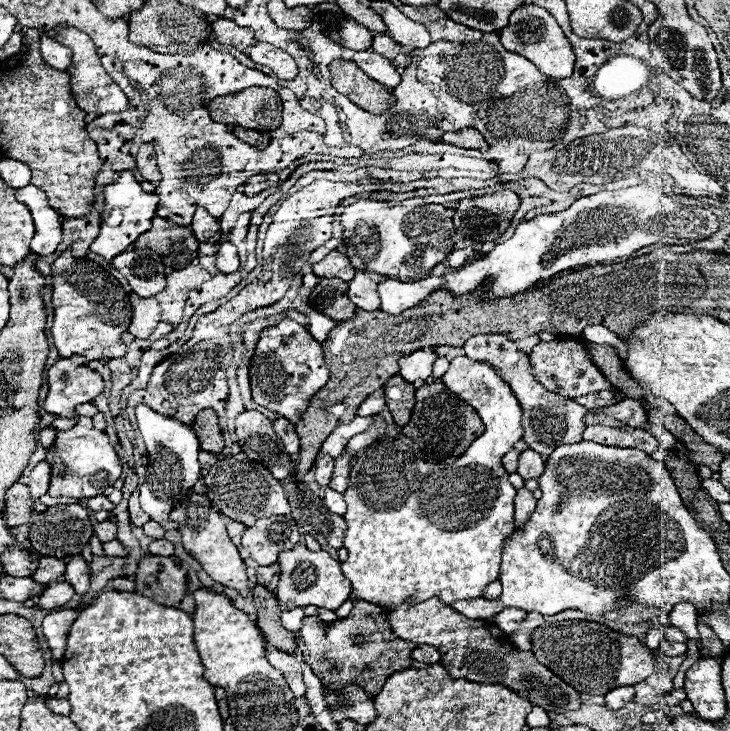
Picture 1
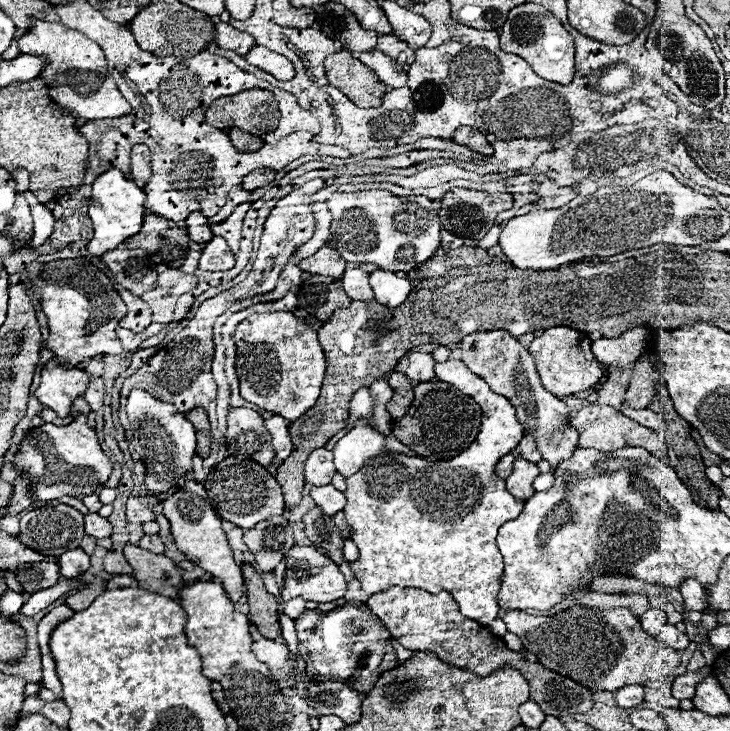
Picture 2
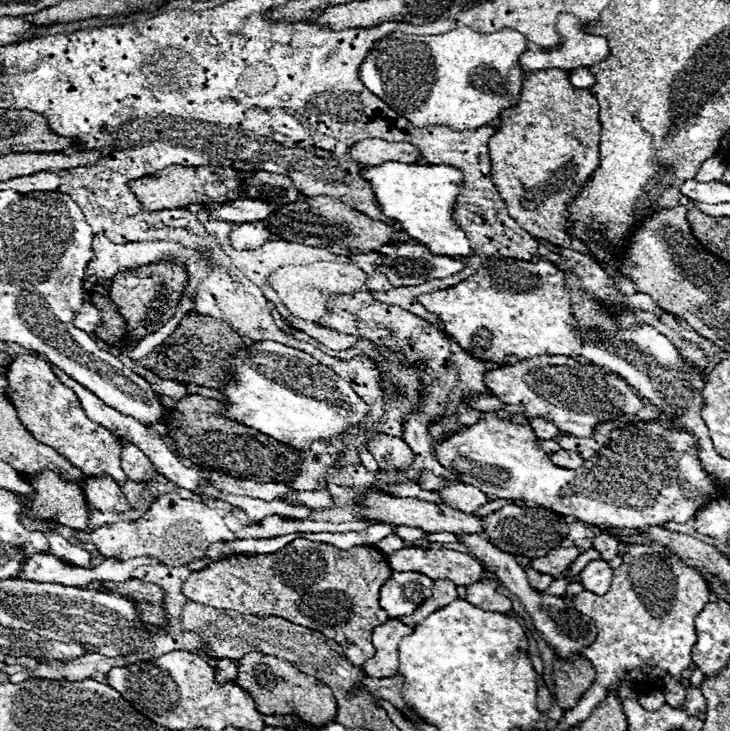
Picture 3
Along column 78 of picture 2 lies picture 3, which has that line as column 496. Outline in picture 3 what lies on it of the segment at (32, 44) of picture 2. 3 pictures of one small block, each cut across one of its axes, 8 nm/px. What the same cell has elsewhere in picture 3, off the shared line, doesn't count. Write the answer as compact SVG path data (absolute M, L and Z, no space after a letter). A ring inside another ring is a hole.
M456 28L438 36L394 32L374 44L360 66L360 80L416 128L444 124L458 130L474 130L490 124L502 110L518 104L526 76L518 60L526 50L526 38L510 28L494 34ZM476 86L482 86L482 92Z

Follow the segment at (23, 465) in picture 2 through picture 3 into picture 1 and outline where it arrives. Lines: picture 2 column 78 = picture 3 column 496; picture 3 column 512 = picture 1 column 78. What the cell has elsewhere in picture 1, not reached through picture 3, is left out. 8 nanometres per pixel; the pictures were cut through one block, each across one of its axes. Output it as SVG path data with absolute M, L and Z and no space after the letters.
M80 416L78 424L68 432L58 432L54 446L48 450L46 462L52 464L52 482L48 494L52 498L94 498L106 492L122 474L120 458L116 456L114 446L106 432L96 430L90 418Z

